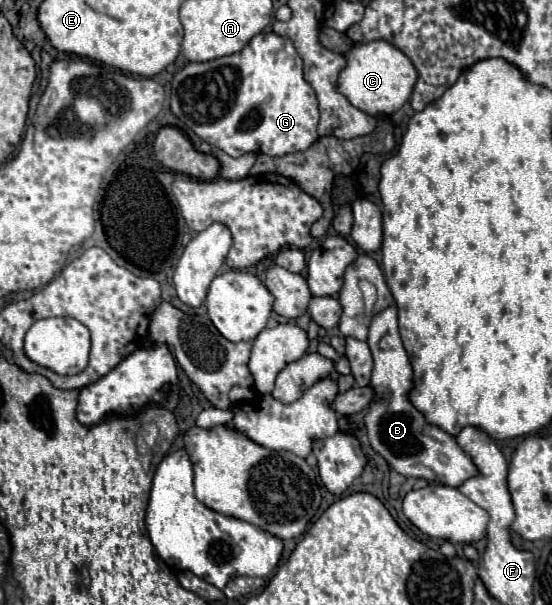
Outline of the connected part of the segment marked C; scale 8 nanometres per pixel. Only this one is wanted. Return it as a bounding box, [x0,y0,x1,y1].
[337,40,417,116]

